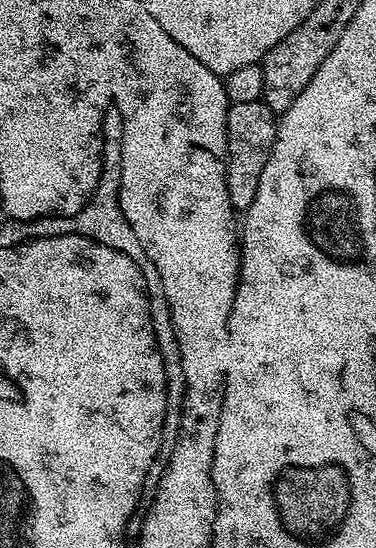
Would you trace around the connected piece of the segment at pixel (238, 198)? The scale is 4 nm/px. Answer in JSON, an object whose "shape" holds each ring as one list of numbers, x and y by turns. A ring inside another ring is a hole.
{"shape":[[242,101,228,108,228,192,232,210,246,213,258,197,258,183,262,181,262,169,272,152,278,126,277,112,271,111,263,101]]}

